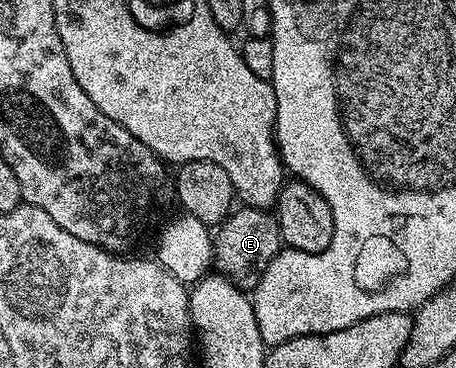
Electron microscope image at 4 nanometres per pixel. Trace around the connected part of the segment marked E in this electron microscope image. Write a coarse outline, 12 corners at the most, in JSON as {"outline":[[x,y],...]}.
{"outline":[[239,207],[213,233],[212,264],[253,290],[283,247],[278,217]]}

